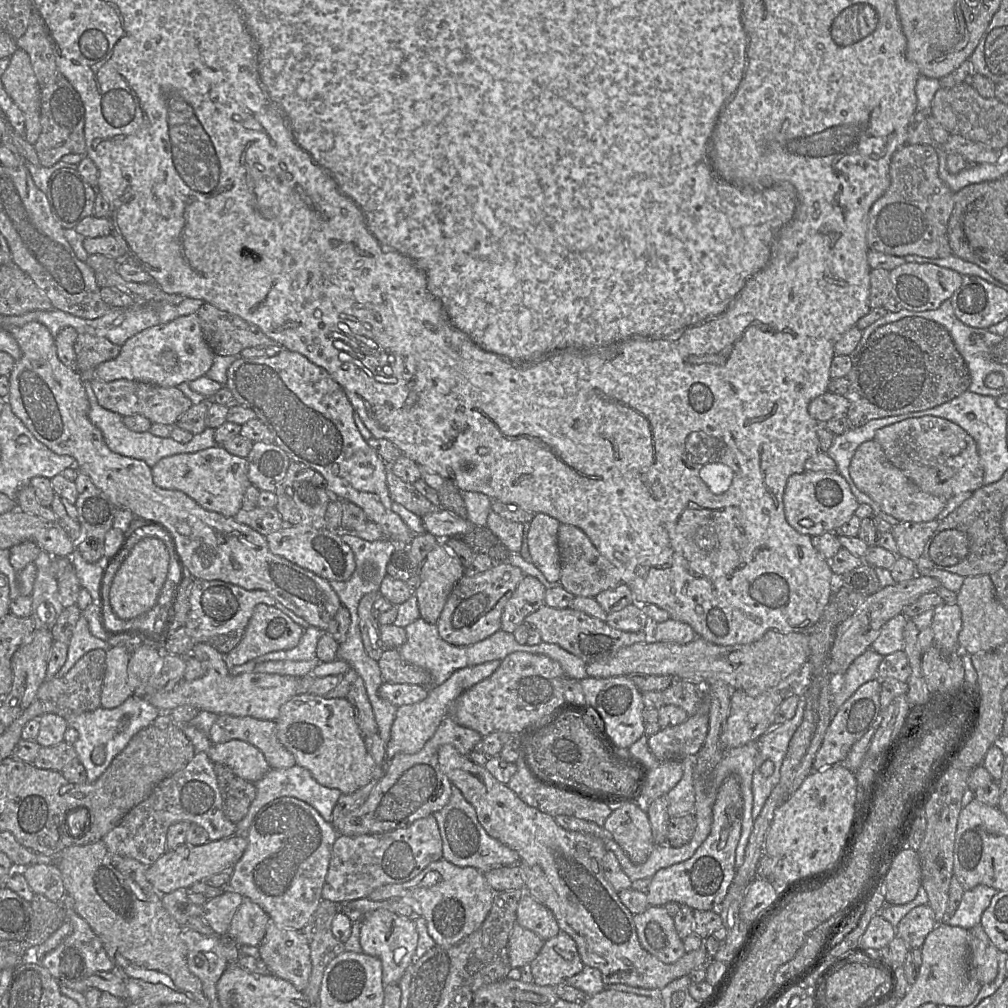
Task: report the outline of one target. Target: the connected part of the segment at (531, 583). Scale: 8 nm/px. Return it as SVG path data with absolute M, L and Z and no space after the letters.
M525 575L505 605L501 630L514 633L526 616L545 605L545 592L545 586L538 579Z

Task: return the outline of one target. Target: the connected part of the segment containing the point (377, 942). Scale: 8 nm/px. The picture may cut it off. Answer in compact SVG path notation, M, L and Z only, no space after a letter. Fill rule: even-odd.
M378 909L362 916L360 923L360 945L363 953L380 959L384 986L398 984L406 969L413 963L418 942L415 921L386 909Z

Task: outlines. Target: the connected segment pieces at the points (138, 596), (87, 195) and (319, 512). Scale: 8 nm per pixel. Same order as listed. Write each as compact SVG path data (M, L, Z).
M146 537L133 546L116 572L109 592L111 607L120 619L130 620L146 615L157 604L167 577L169 562L168 548L160 539Z
M76 166L57 169L44 193L54 218L64 229L75 228L85 217L93 215L97 189L84 179Z
M291 462L275 494L277 496L275 508L286 526L300 526L316 530L327 528L325 515L328 504L334 497L327 491L326 480L317 471L302 463Z

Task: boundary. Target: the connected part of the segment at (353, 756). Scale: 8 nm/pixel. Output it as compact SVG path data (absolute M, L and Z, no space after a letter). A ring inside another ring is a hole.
M296 695L281 706L275 723L278 740L294 756L296 764L306 768L325 787L350 794L384 775L385 766L377 765L365 747L347 698Z

